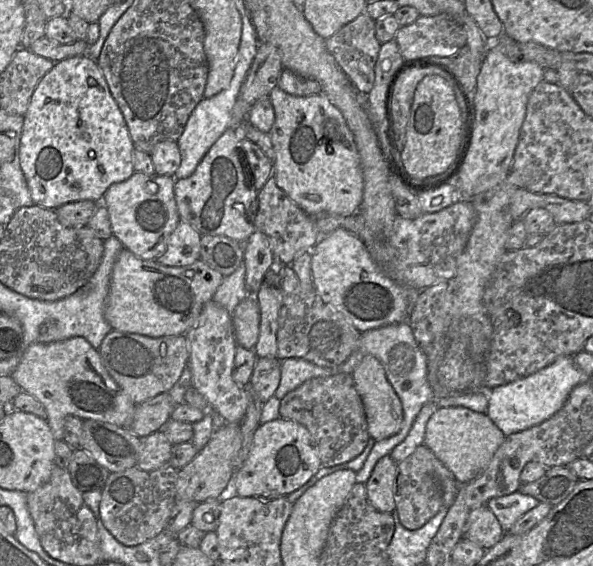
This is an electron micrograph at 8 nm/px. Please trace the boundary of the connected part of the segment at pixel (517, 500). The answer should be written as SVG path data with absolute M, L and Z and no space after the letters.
M516 491L509 495L490 499L487 506L500 522L504 532L507 533L522 515L539 503L540 501L533 496Z

